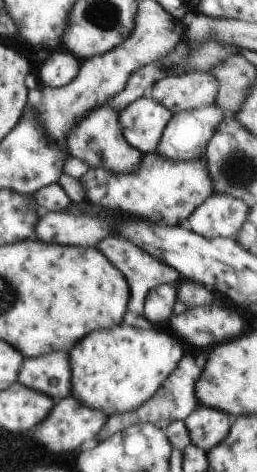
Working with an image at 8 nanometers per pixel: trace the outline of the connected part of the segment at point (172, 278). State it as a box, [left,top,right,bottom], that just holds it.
[100,237,182,316]

